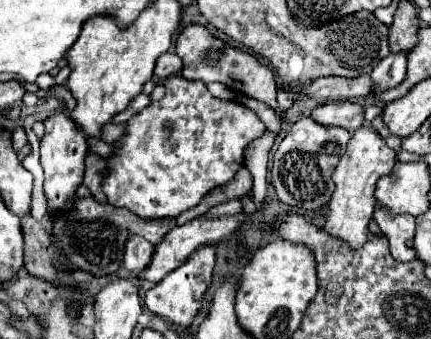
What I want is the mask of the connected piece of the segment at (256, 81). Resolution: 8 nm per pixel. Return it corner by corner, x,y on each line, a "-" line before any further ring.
198,23
188,25
176,39
176,53
184,61
182,75
186,79
196,79
196,81
204,81
204,83
218,81
236,93
244,93
244,95
264,101
278,115
282,115
282,111
278,111
278,105
276,105
278,87
274,81
274,73
266,65
262,65
256,57
252,57
250,53
246,53
238,47
232,47
232,45
216,39
214,35
210,35
204,25
198,25

